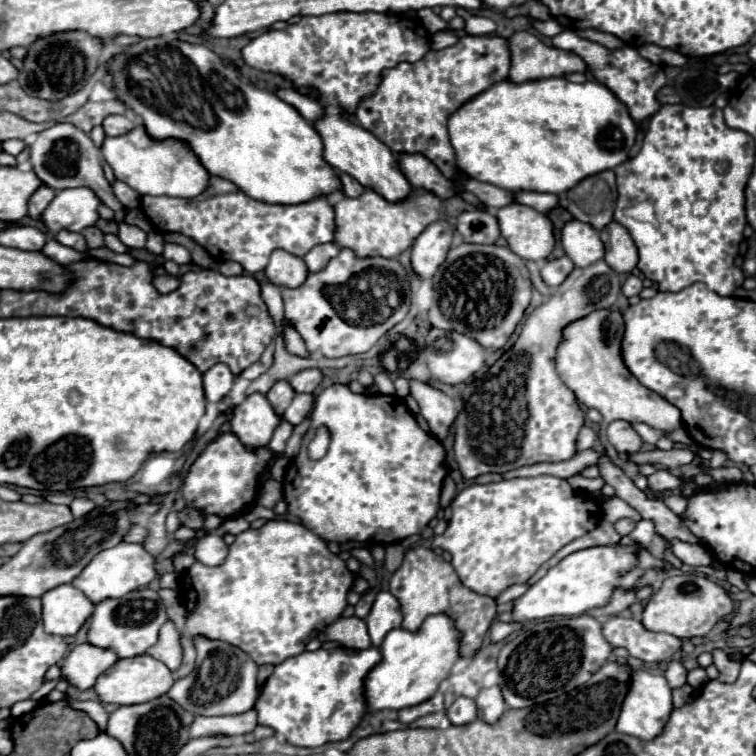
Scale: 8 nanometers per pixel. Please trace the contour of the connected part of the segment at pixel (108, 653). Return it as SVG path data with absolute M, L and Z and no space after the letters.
M83 643L83 645L75 645L73 651L67 655L61 667L61 675L73 687L83 691L93 687L95 679L117 661L119 657L113 649L101 649L91 643Z

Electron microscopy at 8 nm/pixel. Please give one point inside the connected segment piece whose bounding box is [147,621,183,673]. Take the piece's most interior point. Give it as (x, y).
(167, 650)

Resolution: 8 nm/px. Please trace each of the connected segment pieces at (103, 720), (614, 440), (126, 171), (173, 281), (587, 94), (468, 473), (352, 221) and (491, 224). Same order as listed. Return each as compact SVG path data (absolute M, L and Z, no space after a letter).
M67 697L65 701L67 701L73 709L87 713L87 715L97 723L99 731L105 731L105 725L107 725L107 711L103 709L103 703L99 703L99 701L79 701L79 699L73 699L73 697Z
M617 421L607 427L607 439L617 449L617 453L635 453L641 449L641 437L631 429L629 423Z
M137 125L127 135L105 137L101 153L115 171L115 177L141 195L169 195L191 199L205 191L205 183L209 179L209 173L205 171L205 167L201 167L199 159L185 147L185 143L177 143L175 139L157 143L149 139L141 125Z
M157 275L153 279L153 285L159 293L171 293L179 287L179 279L177 277L171 277L171 275Z
M563 77L527 81L521 85L505 79L467 101L449 119L449 139L461 171L477 181L507 191L545 191L561 195L581 179L621 165L635 137L637 125L629 117L627 107L605 85L597 81L571 83Z
M597 261L583 269L573 269L569 277L555 289L555 295L551 295L543 305L535 307L525 317L521 335L513 343L513 347L505 351L489 367L485 375L465 385L463 389L465 407L455 419L455 445L453 445L455 461L465 479L475 479L481 473L505 473L523 465L535 465L543 461L549 461L549 463L567 461L577 453L575 441L579 435L579 429L583 427L585 417L583 417L583 411L579 409L579 403L573 391L565 387L565 383L555 371L557 347L563 341L563 329L567 325L587 317L597 309L611 309L617 301L619 291L621 291L621 281L605 261Z
M365 189L355 201L345 197L335 205L335 243L339 247L349 247L357 257L399 257L405 249L413 245L417 235L433 221L445 215L443 201L431 191L413 191L407 199L389 203L373 189Z
M463 211L455 219L455 227L465 243L495 243L499 237L499 225L493 211Z

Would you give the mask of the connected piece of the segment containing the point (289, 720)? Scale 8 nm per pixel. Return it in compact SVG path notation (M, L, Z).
M369 647L365 651L349 651L349 649L317 649L305 651L285 663L277 665L273 675L267 679L261 689L259 699L255 701L255 711L259 715L259 725L271 727L275 733L283 735L287 743L295 747L321 747L333 741L345 741L351 733L361 725L367 713L365 699L365 677L367 673L381 661L381 653L377 647Z

